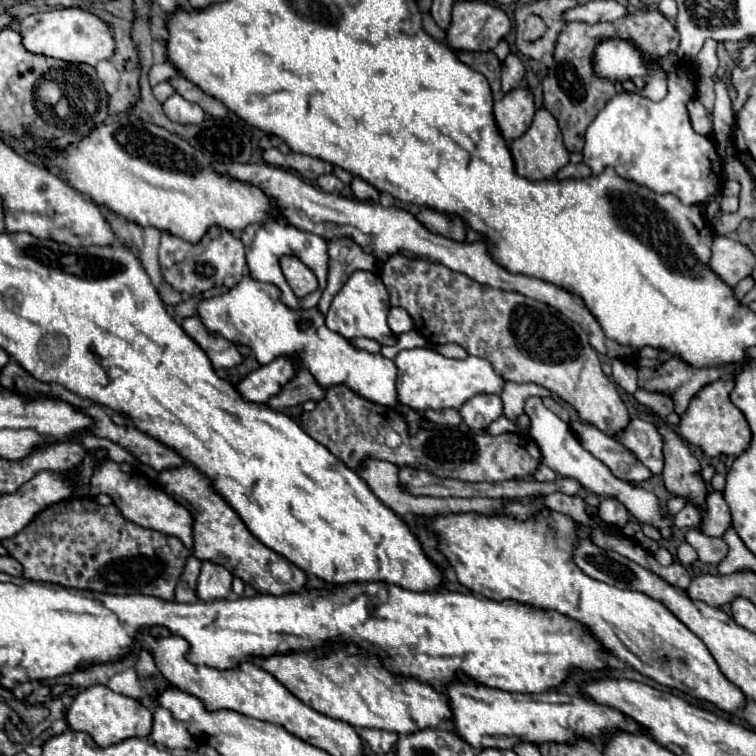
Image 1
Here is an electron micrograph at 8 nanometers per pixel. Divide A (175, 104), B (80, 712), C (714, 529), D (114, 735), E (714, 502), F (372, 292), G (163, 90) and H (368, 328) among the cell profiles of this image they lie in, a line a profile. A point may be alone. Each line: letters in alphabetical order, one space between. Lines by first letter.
A
B D
C E
F H
G

